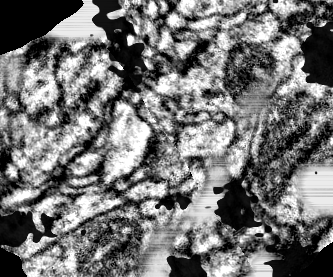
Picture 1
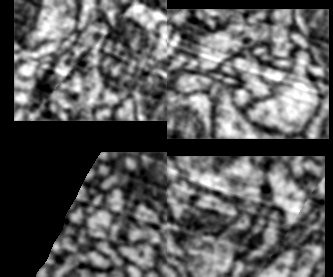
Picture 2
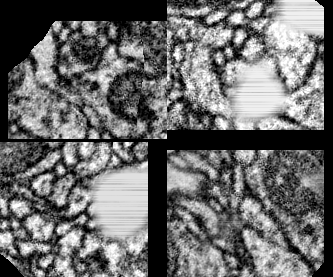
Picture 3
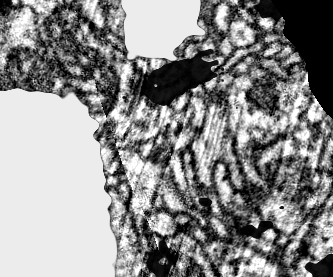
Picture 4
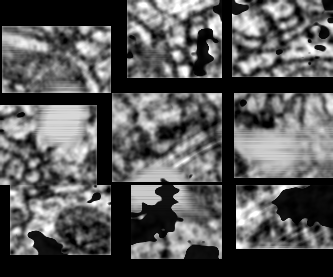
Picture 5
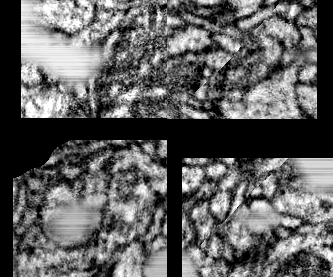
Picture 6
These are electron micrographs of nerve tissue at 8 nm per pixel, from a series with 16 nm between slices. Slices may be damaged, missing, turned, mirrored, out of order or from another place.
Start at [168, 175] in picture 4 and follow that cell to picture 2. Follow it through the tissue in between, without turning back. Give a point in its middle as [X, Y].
[214, 47]

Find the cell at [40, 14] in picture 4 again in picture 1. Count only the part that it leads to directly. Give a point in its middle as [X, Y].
[236, 75]

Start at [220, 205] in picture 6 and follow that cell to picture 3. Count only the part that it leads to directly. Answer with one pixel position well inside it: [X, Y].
[41, 185]

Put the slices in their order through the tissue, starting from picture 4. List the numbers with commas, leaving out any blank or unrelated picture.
4, 2, 3, 6, 5, 1

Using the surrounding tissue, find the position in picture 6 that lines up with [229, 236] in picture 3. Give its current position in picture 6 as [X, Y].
[184, 6]

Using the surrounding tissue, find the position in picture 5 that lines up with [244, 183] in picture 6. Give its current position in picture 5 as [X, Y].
[77, 58]

